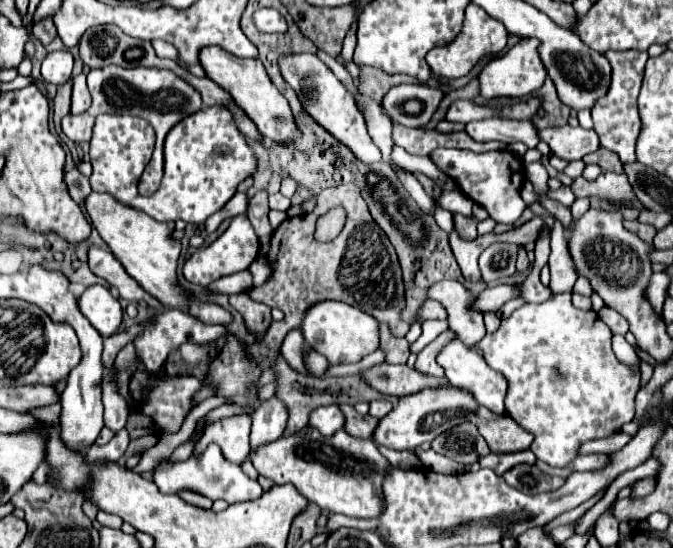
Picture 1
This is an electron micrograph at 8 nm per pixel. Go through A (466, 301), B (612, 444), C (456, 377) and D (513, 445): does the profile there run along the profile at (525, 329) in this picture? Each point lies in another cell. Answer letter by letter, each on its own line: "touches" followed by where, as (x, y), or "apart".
A: touches (480, 339)
B: touches (596, 438)
C: touches (498, 372)
D: touches (522, 428)

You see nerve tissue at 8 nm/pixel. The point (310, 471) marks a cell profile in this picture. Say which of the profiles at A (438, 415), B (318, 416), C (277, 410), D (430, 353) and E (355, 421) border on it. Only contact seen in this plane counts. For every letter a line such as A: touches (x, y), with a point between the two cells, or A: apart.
A: touches (375, 444)
B: touches (321, 432)
C: touches (266, 444)
D: apart
E: touches (354, 436)

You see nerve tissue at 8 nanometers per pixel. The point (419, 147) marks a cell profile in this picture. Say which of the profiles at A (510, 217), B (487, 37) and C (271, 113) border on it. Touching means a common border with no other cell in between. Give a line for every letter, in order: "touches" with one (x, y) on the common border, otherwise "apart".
A: touches (466, 149)
B: apart
C: apart

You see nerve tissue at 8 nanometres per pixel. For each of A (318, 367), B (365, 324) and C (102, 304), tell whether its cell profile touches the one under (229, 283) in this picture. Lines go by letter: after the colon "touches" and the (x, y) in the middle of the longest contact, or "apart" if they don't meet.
A: apart
B: apart
C: apart

